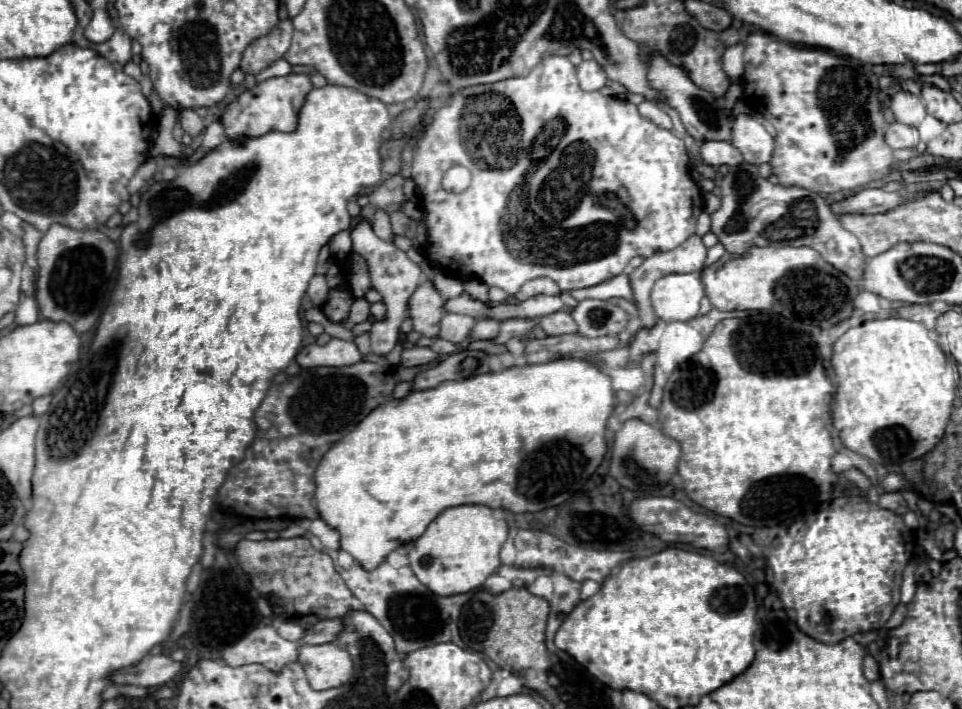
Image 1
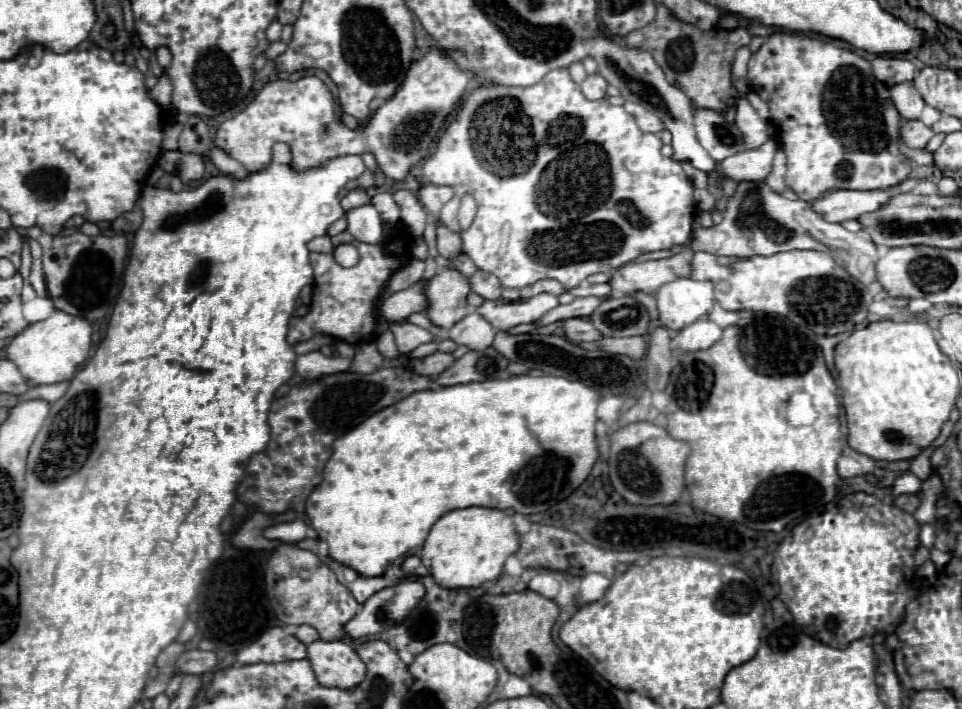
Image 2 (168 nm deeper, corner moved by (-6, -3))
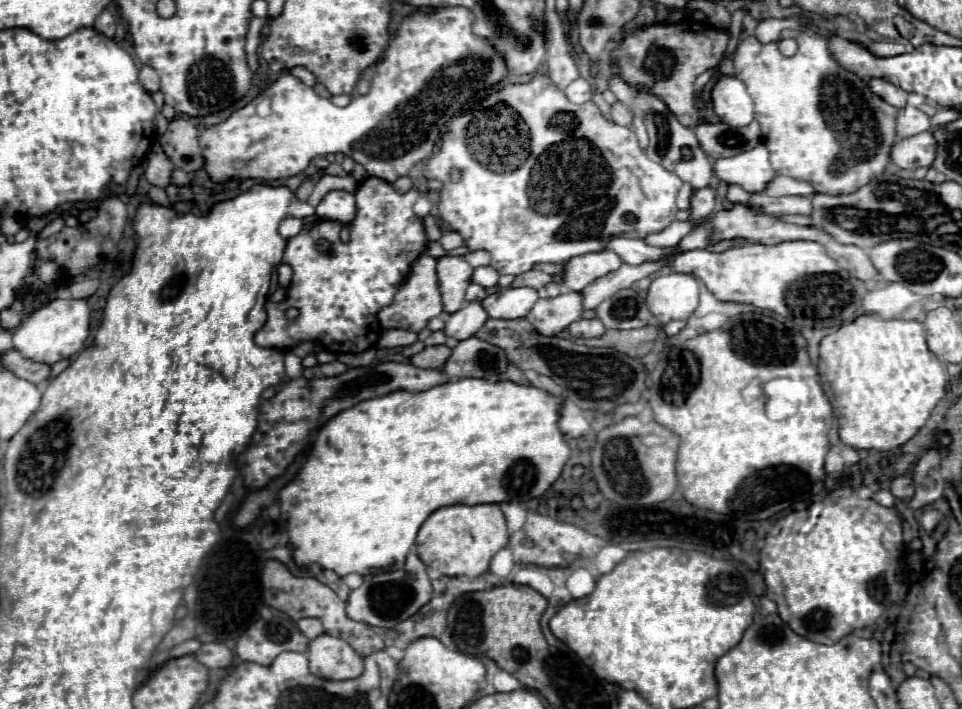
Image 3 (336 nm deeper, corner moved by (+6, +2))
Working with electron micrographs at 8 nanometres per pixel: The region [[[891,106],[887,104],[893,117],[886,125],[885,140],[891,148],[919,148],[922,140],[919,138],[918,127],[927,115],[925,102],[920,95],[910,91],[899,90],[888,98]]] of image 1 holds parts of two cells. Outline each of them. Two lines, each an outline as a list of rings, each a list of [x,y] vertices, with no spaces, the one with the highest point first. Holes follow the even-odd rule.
[[[899,90],[888,98],[888,102],[891,102],[891,106],[887,104],[886,108],[888,112],[891,108],[892,120],[907,126],[919,127],[927,115],[925,102],[922,102],[920,95],[912,94],[910,91]]]
[[[894,120],[886,125],[885,140],[891,148],[919,148],[922,140],[919,138],[918,127],[907,126]]]

